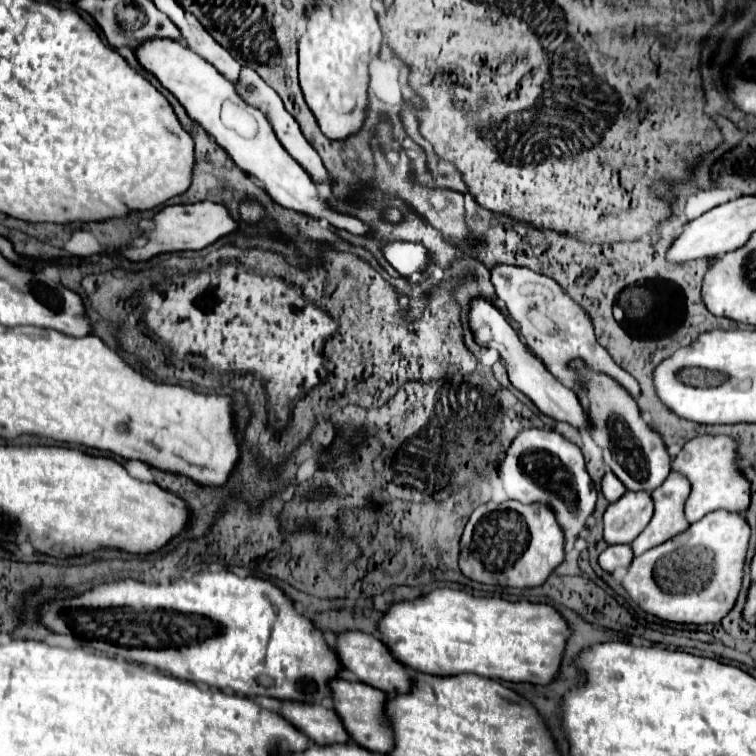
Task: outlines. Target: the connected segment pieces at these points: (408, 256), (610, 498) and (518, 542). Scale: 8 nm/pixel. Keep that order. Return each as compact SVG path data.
M413 242L385 244L383 254L391 262L391 266L399 270L401 276L405 278L409 278L415 272L423 272L429 262L427 250L421 244L413 244Z
M607 472L601 480L601 492L607 498L607 502L617 502L623 494L625 494L625 486L617 480L617 476L613 472Z
M487 502L475 508L461 536L461 572L483 584L513 588L541 586L563 562L563 528L547 504Z

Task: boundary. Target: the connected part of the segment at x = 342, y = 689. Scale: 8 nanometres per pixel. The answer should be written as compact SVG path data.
M331 678L329 680L329 694L333 708L345 728L345 732L351 736L349 740L359 744L361 748L367 748L371 752L385 752L389 748L389 732L385 728L377 728L381 724L381 700L385 700L385 692L377 692L377 688L369 688L361 682L349 682L343 678Z

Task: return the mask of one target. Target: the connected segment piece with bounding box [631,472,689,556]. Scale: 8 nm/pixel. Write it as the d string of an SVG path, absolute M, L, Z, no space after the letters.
M671 472L665 484L661 484L661 488L651 494L655 514L647 528L631 542L635 556L641 556L649 548L663 544L689 528L683 516L685 496L689 496L689 482L683 476L677 476L677 472Z

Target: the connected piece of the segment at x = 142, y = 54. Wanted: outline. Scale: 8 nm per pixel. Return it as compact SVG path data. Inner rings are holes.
M151 40L149 44L137 48L135 54L143 68L153 72L157 80L183 104L189 118L201 124L205 132L233 158L233 162L241 170L253 174L279 206L309 214L319 220L325 218L329 224L343 228L351 234L365 234L369 230L361 220L331 212L327 204L321 202L311 176L289 156L289 152L285 152L265 114L245 104L245 100L237 96L233 84L223 74L219 74L215 66L173 40ZM319 204L323 204L325 208L321 210Z

